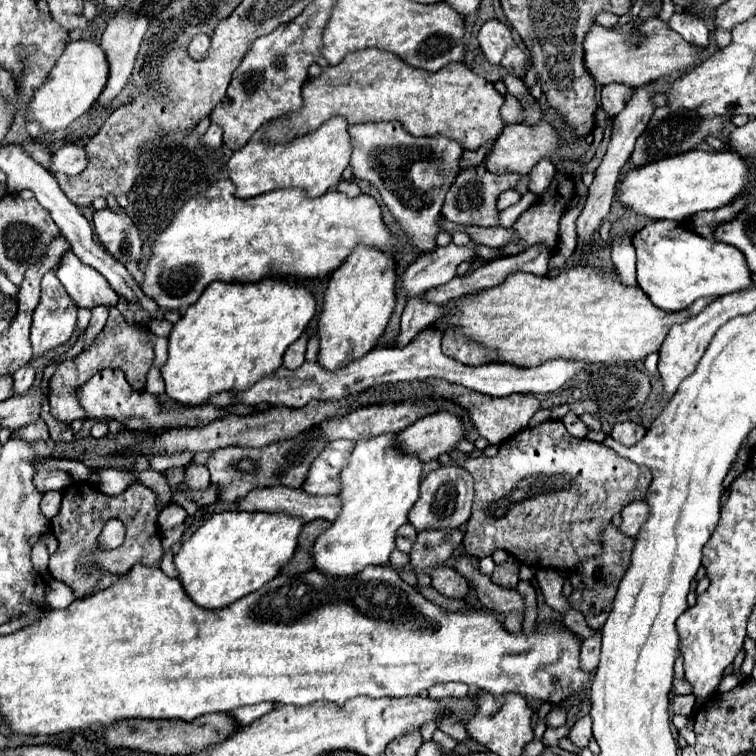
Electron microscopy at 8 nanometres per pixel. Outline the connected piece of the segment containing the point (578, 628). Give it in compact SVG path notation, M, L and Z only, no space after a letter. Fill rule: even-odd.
M574 608L566 610L562 616L564 616L564 620L562 620L562 622L564 622L572 632L580 634L582 638L590 638L590 636L594 634L594 630L592 630L592 628L588 628L588 624L586 624L584 616L582 616L580 612L576 612Z

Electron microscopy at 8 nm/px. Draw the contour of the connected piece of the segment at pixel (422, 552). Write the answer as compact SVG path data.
M460 528L418 532L418 538L410 552L412 568L422 572L426 568L444 564L444 560L448 560L454 554L454 550L462 544L462 536L464 534Z

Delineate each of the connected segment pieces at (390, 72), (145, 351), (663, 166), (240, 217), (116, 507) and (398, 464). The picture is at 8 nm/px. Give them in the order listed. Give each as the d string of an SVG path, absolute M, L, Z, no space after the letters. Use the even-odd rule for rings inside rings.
M362 50L348 54L340 64L326 66L318 78L310 78L304 82L302 88L302 108L296 112L286 114L284 118L276 118L272 122L266 122L266 144L280 144L290 142L298 134L312 132L320 128L328 118L332 116L344 116L348 124L360 124L360 122L380 122L380 120L398 120L406 132L412 136L436 136L444 134L448 138L458 140L466 150L476 150L484 146L488 140L494 140L500 136L502 128L506 126L500 118L500 106L504 102L504 96L500 96L492 82L488 82L482 76L476 76L470 72L462 62L452 62L444 66L438 72L418 70L410 68L406 62L402 62L398 56L384 52L384 50Z
M112 308L104 330L94 340L94 344L88 350L80 352L76 358L64 360L56 366L56 372L50 378L50 390L52 390L50 392L50 412L52 412L52 416L68 425L77 419L87 419L86 412L80 406L76 396L76 388L86 384L94 374L98 374L104 368L120 368L126 374L126 380L130 382L130 386L134 390L138 390L138 392L144 390L146 376L148 376L152 362L154 362L154 346L148 340L148 336L138 326L130 326L124 320L124 316Z
M690 150L680 156L664 158L642 168L632 168L618 184L620 202L636 214L652 220L688 220L696 212L728 206L750 184L750 160L736 152Z
M220 180L198 196L192 196L192 200L188 200L180 208L180 212L176 212L168 228L160 232L158 240L152 246L152 256L148 260L140 288L144 294L156 300L162 310L178 310L196 302L202 290L214 280L258 282L262 276L322 278L336 270L358 242L376 246L392 254L396 252L396 238L382 222L378 202L368 194L348 198L338 190L330 190L318 198L308 198L300 188L288 188L240 200L234 196L234 184L230 180Z
M74 482L64 490L62 508L58 516L52 518L52 530L58 538L58 550L50 556L48 570L56 580L68 584L76 598L84 598L96 586L96 566L112 574L126 574L134 564L144 564L152 568L160 568L162 562L162 546L157 527L158 514L162 512L162 502L158 494L140 482L132 482L122 494L108 496L100 492L90 482ZM110 518L118 518L126 526L126 540L120 548L104 552L96 548L96 536L102 530L102 524ZM100 526L100 528L98 528Z
M380 434L380 436L370 436L368 440L356 440L348 466L340 474L340 480L344 486L340 492L340 498L342 498L340 516L328 530L324 530L318 536L312 548L316 570L326 572L330 576L352 576L364 570L366 566L388 564L390 552L396 548L394 546L396 530L408 522L408 512L420 496L422 472L424 472L424 462L412 454L402 452L398 448L396 434Z

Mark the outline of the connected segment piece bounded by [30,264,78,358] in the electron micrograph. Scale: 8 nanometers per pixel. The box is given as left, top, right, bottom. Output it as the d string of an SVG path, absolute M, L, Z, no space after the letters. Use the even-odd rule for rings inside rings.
M58 264L44 274L40 302L34 310L30 342L34 348L34 358L40 358L44 352L66 344L76 328L78 308L66 294L64 286L56 276Z

